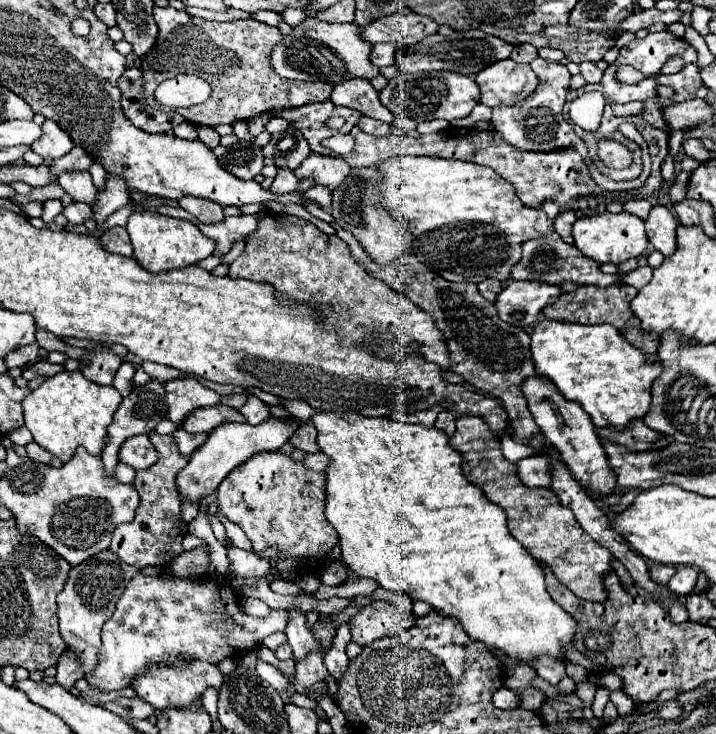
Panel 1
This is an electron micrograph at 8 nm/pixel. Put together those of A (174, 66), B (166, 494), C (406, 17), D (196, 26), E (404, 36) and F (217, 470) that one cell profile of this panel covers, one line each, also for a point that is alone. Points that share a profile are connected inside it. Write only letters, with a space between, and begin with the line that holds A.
A D
B
C E
F

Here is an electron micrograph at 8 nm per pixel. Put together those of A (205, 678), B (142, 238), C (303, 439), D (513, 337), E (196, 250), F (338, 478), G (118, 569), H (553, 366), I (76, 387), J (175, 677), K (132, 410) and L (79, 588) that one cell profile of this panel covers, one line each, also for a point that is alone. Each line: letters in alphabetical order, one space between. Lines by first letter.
A J
B E
C
D
F
G L
H
I
K

